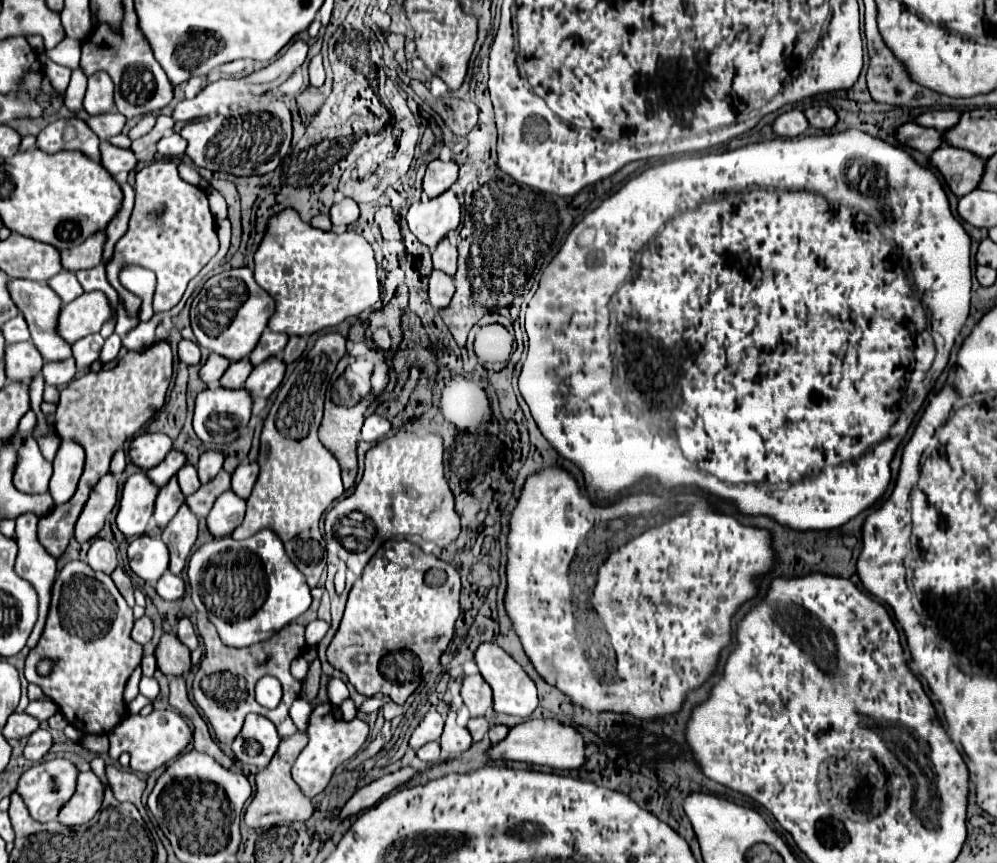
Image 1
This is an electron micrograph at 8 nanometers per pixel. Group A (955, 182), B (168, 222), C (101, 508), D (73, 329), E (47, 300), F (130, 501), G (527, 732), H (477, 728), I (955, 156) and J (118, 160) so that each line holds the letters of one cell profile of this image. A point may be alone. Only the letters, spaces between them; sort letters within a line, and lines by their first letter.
A I
B
C
D
E
F
G
H
J

